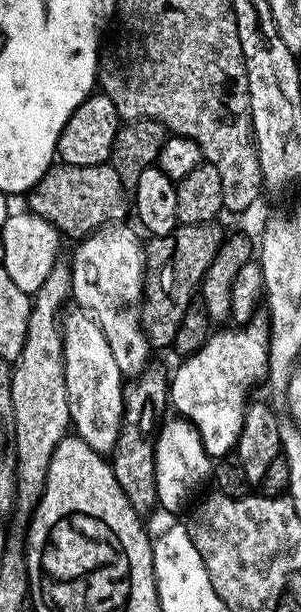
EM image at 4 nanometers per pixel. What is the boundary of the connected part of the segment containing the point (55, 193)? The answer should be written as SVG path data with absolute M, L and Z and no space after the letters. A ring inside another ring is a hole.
M112 163L103 165L54 164L27 194L28 212L47 219L58 234L84 239L110 223L126 220L127 191L121 186L119 175Z

